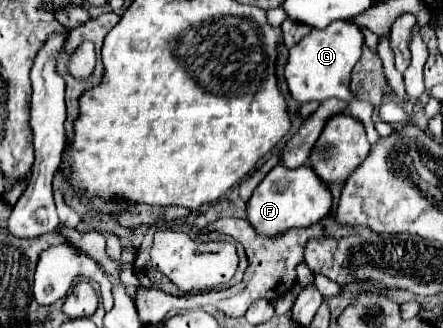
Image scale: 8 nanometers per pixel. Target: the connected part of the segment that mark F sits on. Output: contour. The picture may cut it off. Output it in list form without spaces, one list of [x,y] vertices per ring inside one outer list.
[[[278,165],[264,177],[248,201],[248,223],[266,237],[282,233],[290,227],[308,227],[330,213],[332,193],[326,183],[318,179],[310,165],[298,169],[280,169]]]

